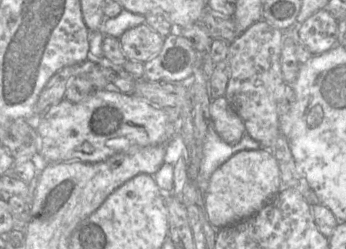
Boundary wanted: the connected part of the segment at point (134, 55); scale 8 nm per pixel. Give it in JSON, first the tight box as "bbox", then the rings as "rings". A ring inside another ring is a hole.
{"bbox":[118,23,164,63],"rings":[[[144,23],[126,30],[118,39],[128,60],[145,63],[161,51],[164,38]]]}

